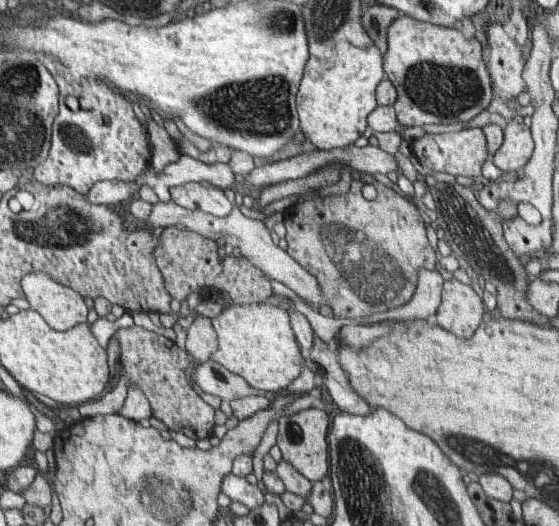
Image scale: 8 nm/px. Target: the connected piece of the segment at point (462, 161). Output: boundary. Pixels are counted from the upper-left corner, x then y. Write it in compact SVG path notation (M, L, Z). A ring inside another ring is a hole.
M480 127L466 128L459 132L427 133L410 142L412 155L418 158L422 165L434 171L450 173L450 175L464 175L478 177L481 175L482 164L489 157L487 139Z

